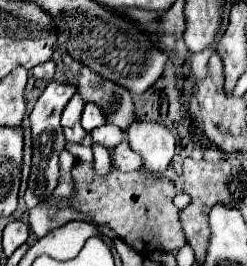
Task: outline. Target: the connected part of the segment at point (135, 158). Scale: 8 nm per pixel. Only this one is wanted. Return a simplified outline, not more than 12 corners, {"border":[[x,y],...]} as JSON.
{"border":[[127,142],[115,146],[115,162],[123,172],[143,168],[143,158]]}

